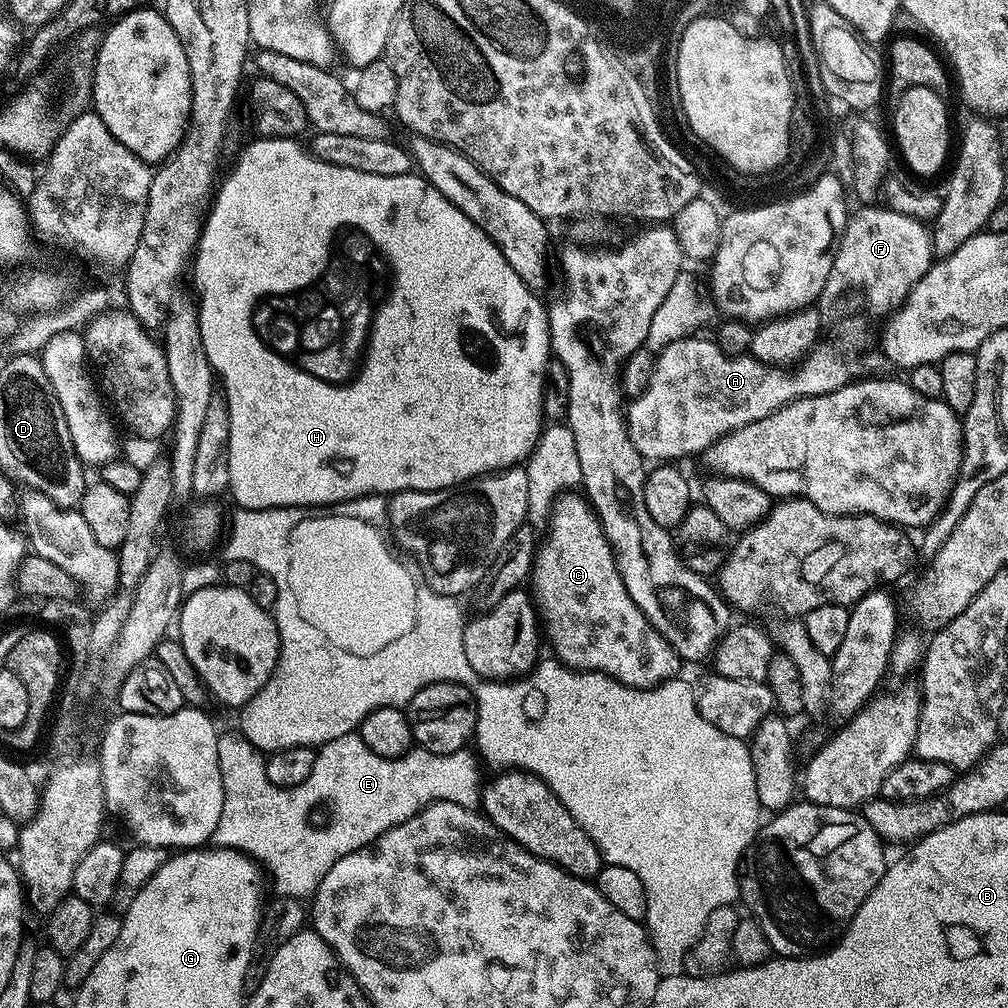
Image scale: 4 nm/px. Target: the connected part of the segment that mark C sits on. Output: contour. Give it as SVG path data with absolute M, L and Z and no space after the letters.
M560 494L556 497L555 503L551 507L551 513L547 517L548 537L544 540L544 545L537 547L534 552L534 559L531 562L530 584L532 582L532 590L530 589L530 600L534 605L534 612L538 617L539 627L542 629L543 639L552 647L551 655L555 657L565 668L570 668L578 672L601 672L610 678L614 678L619 684L625 684L631 688L657 688L659 684L663 684L666 680L671 680L677 675L676 672L682 667L682 661L676 655L676 651L670 646L670 642L666 642L666 638L662 638L662 634L658 634L658 630L654 630L654 626L644 617L642 610L638 610L638 606L634 602L634 598L630 598L630 594L626 590L626 586L620 577L620 571L616 568L616 555L612 552L607 540L604 539L604 527L600 524L600 520L592 511L587 499L583 495L568 496L572 494Z

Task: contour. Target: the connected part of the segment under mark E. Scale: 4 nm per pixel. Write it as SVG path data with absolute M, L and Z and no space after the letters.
M221 731L216 742L224 797L222 818L218 818L212 840L221 848L235 848L257 862L262 861L262 864L264 851L268 848L268 857L265 858L263 867L266 872L268 867L268 872L276 883L275 891L281 896L311 897L322 878L326 878L330 866L338 862L338 858L346 858L346 854L374 843L386 830L406 822L427 804L441 800L473 810L479 809L482 804L481 765L477 757L471 751L468 753L468 750L439 756L417 747L396 760L383 760L369 750L366 742L362 742L356 732L351 732L319 745L314 758L314 770L310 770L310 778L306 778L306 782L293 788L279 788L270 782L270 778L266 778L265 757L260 749L253 746L245 736L241 736L239 731Z

